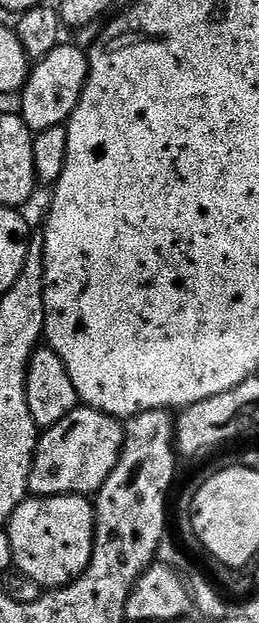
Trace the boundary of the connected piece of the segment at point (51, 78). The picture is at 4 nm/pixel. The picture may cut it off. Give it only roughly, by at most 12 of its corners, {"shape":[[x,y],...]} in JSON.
{"shape":[[66,43],[32,66],[21,114],[32,133],[64,126],[91,72]]}

